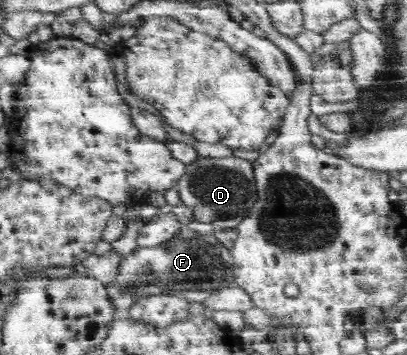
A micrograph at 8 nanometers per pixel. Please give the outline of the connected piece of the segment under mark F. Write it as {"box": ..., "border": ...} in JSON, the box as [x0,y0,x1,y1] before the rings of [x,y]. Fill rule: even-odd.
{"box":[105,225,233,320],"border":[[[182,225],[179,232],[168,241],[154,247],[137,247],[130,255],[125,255],[118,264],[116,277],[113,277],[112,281],[105,284],[105,288],[113,307],[113,316],[117,320],[128,318],[130,307],[142,297],[170,293],[188,301],[192,291],[194,293],[202,293],[202,290],[217,291],[220,288],[229,286],[233,278],[231,250],[224,247],[214,233],[201,235],[188,228],[187,225]]]}

